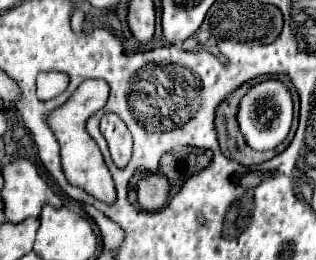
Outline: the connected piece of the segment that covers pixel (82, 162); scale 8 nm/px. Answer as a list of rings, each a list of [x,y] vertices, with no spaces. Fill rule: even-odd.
[[[93,79],[85,81],[61,107],[57,107],[55,111],[51,111],[47,115],[47,123],[59,141],[61,165],[63,165],[63,171],[65,171],[69,183],[83,187],[87,193],[95,195],[97,199],[103,199],[105,203],[113,203],[115,201],[113,179],[109,177],[109,171],[105,169],[103,156],[97,143],[89,137],[89,133],[85,129],[87,119],[91,115],[95,115],[107,103],[107,95],[109,95],[109,87],[105,81],[93,81]],[[95,157],[99,157],[99,159],[95,159]]]

